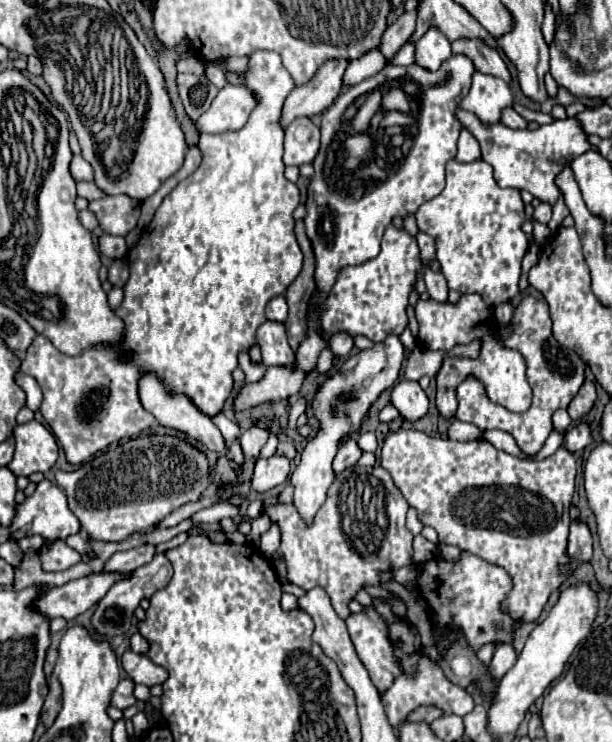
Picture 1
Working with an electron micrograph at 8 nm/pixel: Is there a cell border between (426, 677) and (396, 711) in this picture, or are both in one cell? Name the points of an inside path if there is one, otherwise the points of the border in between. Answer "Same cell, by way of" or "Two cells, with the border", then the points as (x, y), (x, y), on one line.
Same cell, by way of (391, 709)

